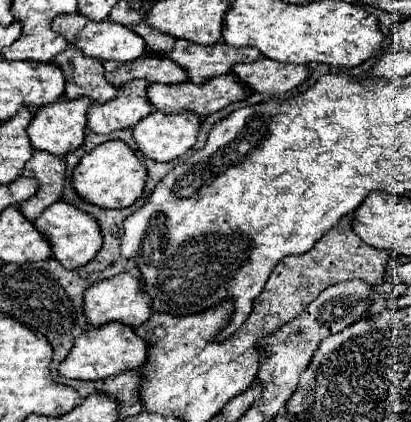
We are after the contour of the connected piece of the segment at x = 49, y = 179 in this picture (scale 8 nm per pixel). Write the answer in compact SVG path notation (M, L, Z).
M35 152L25 164L23 176L33 176L39 182L35 196L19 204L21 214L33 222L47 206L61 198L65 184L65 160L47 152Z

